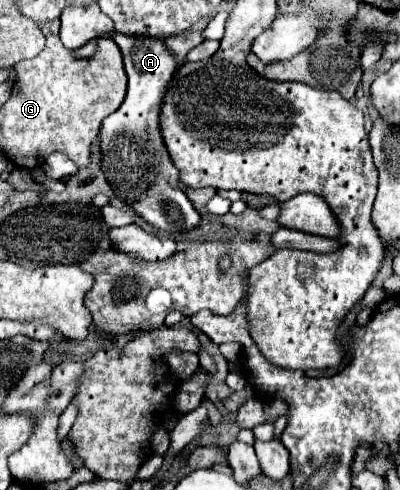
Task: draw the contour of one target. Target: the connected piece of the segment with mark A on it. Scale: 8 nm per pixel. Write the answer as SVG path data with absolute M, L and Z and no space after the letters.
M114 32L112 40L118 44L124 56L128 94L122 106L102 122L102 172L114 194L130 204L148 224L164 230L190 230L200 224L200 214L178 186L178 170L166 150L160 132L162 100L176 74L176 68L180 68L182 62L176 60L176 56L160 38Z

